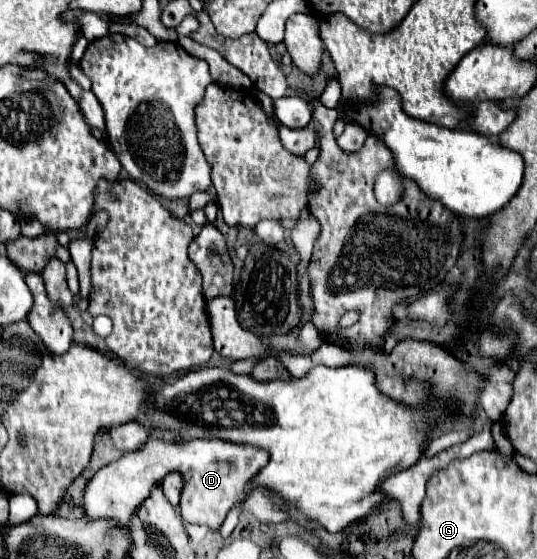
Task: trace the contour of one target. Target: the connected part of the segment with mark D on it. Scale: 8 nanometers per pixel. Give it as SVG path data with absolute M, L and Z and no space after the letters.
M195 439L193 443L165 443L165 441L147 441L137 451L123 453L121 459L109 463L107 467L99 469L89 483L83 489L83 519L95 521L95 519L113 519L119 525L127 525L137 507L149 496L151 487L160 484L167 473L179 471L183 477L189 477L189 485L185 485L185 491L181 493L179 511L185 521L185 525L207 525L213 529L219 529L225 521L229 509L237 505L249 491L245 491L245 483L257 475L261 467L269 461L269 455L261 451L259 447L241 447L235 443L223 443L223 441L205 441Z

